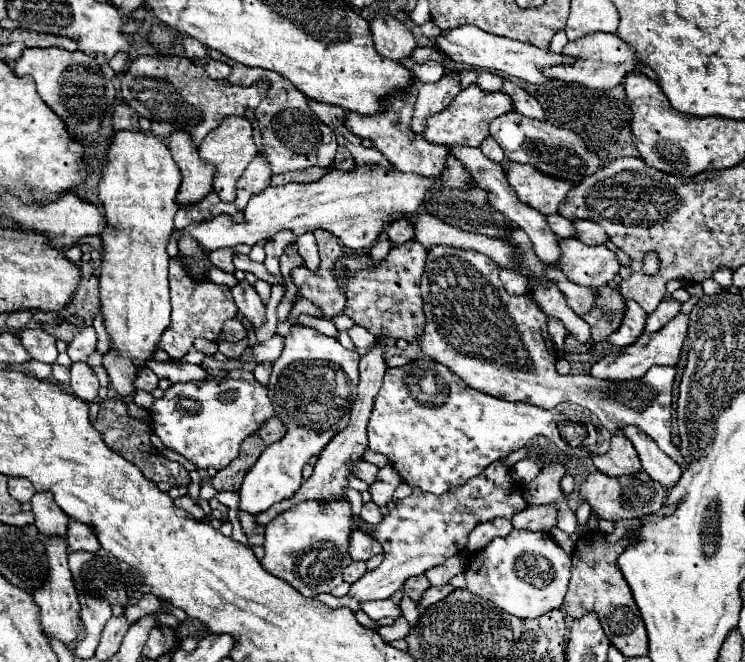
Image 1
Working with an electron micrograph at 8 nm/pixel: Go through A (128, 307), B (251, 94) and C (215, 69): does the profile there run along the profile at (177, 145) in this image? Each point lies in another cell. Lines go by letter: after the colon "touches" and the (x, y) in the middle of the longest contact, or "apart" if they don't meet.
A: touches (179, 170)
B: touches (187, 134)
C: apart

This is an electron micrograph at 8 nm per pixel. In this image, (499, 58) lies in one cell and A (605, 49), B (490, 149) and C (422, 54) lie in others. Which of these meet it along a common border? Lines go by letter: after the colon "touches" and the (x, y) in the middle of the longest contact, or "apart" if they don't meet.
A: touches (557, 64)
B: apart
C: touches (441, 52)

